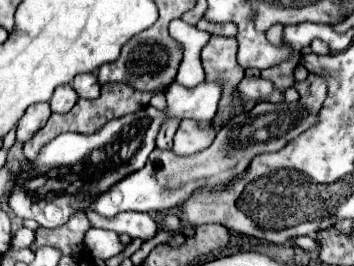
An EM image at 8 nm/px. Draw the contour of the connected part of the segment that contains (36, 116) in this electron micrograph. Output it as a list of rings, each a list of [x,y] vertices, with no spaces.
[[[40,102],[40,104],[32,104],[24,116],[18,122],[16,128],[16,140],[18,142],[28,142],[40,128],[44,128],[44,124],[50,118],[50,104],[48,102]]]

